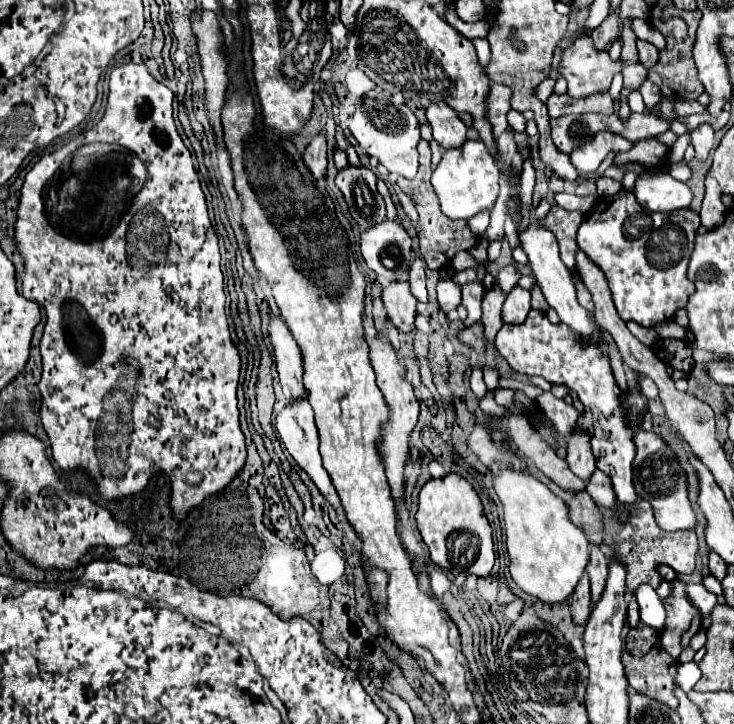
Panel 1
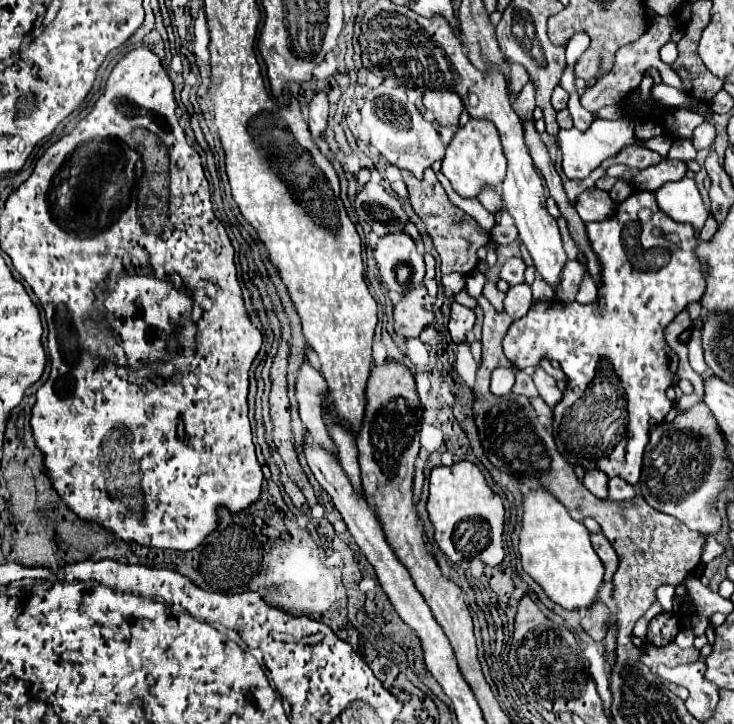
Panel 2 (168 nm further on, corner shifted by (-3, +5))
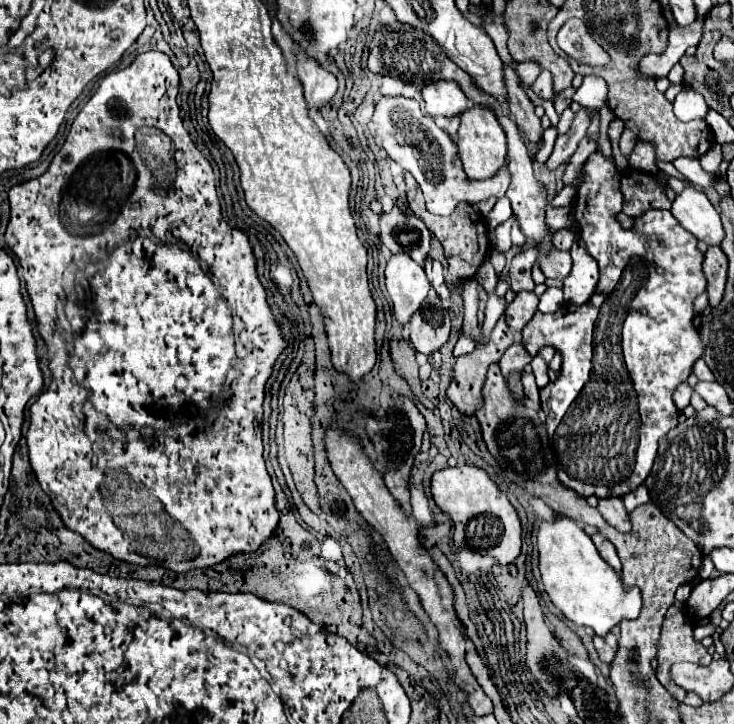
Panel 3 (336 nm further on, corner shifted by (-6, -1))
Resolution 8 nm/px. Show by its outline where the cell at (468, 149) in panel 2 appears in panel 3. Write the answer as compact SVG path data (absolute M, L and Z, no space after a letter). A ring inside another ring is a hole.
M472 105L462 113L462 123L458 129L458 153L464 167L464 173L470 181L490 179L506 165L506 135L496 119L496 115L480 105Z

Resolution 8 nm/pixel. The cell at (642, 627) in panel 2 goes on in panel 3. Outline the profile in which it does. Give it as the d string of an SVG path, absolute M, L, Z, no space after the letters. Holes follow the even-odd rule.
M676 605L668 607L668 613L666 613L666 617L664 617L664 623L662 623L662 629L660 629L660 639L658 639L658 647L656 647L656 649L658 649L658 655L656 655L656 659L658 659L658 667L656 667L656 677L658 677L658 681L660 681L662 685L666 685L666 689L668 689L676 699L680 699L682 703L700 707L702 701L700 701L700 697L698 697L696 693L690 693L690 691L680 689L680 687L674 685L674 681L668 677L668 669L670 669L672 663L692 661L692 663L698 663L698 665L706 665L706 663L712 661L712 657L708 655L706 647L704 647L700 641L696 641L694 635L692 635L692 619L686 617Z

